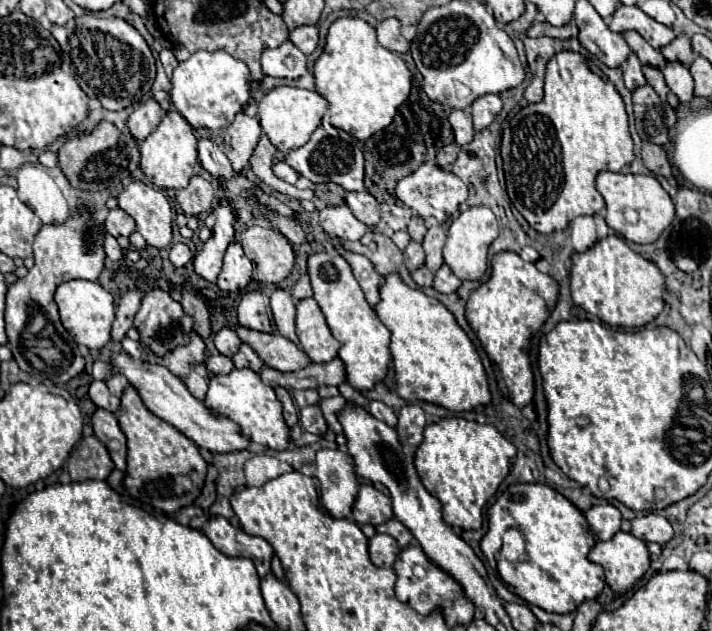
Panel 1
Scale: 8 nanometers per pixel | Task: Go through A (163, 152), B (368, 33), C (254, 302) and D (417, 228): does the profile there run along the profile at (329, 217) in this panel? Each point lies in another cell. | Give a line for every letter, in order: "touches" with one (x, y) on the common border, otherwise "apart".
A: apart
B: apart
C: apart
D: apart

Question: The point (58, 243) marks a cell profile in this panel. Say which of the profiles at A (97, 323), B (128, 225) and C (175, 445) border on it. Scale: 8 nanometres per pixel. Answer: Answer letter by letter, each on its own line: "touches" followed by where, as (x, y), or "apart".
A: touches (57, 305)
B: touches (105, 226)
C: apart

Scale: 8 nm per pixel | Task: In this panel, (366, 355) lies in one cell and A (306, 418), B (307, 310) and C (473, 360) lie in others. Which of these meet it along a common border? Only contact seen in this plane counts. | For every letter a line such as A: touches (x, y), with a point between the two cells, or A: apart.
A: apart
B: touches (328, 325)
C: touches (390, 334)

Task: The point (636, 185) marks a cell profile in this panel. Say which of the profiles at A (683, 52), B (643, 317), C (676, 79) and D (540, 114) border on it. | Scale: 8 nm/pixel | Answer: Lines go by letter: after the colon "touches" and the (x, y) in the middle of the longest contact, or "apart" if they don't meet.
A: apart
B: touches (621, 236)
C: apart
D: touches (598, 190)

